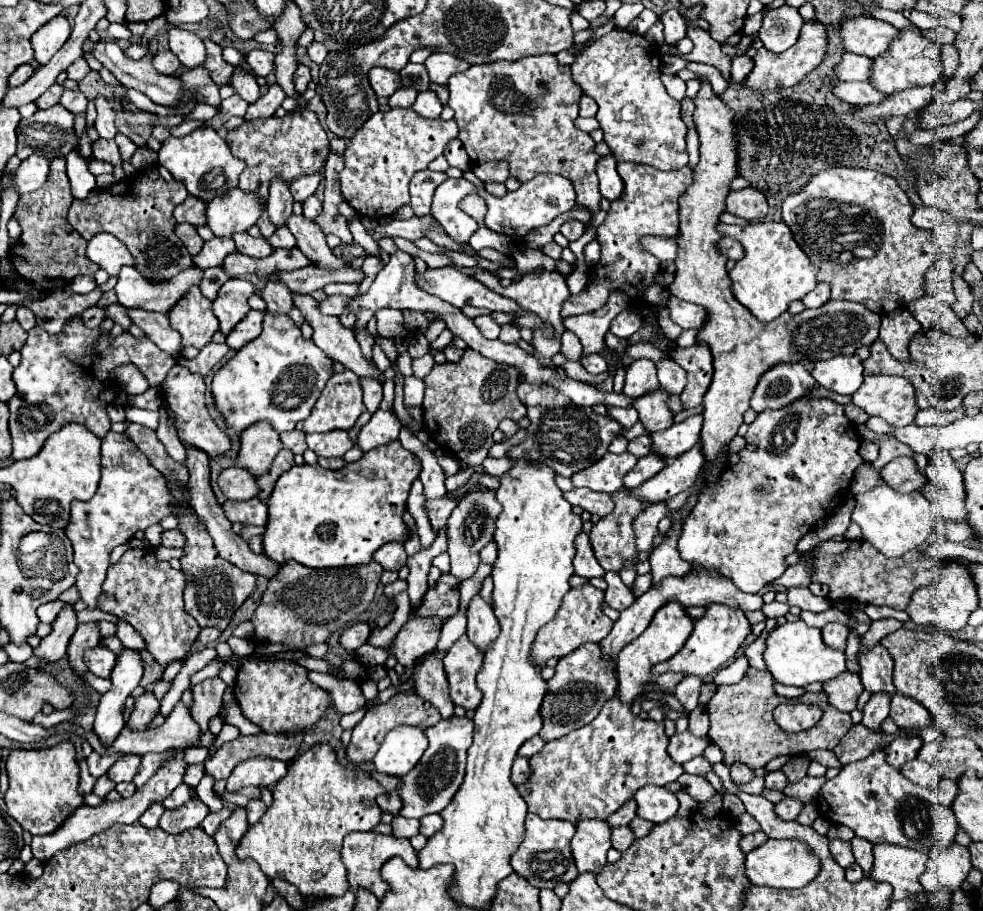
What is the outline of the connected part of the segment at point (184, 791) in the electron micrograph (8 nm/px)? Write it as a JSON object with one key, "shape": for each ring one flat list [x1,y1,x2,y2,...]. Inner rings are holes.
{"shape":[[181,784,171,796,167,796,167,798,163,800,163,806,165,806,167,810,171,810,171,808,177,808,177,806,185,804,189,798,191,798,191,796,189,796,189,786,187,786,187,784]]}

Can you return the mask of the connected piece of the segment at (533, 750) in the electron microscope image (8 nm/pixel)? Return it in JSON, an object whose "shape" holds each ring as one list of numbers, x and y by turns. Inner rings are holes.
{"shape":[[533,736,533,738,529,738,529,740,523,744,521,754,529,758,529,756,537,754,537,752,539,752,543,746,545,746,545,740,541,740,541,736]]}

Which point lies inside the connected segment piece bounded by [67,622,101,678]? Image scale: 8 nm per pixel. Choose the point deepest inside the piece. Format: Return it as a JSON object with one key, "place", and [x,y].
{"place":[87,635]}

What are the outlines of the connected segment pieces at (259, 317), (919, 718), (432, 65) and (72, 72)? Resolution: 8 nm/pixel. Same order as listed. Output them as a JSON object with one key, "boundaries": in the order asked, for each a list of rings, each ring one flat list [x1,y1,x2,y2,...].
{"boundaries":[[[249,310,247,316,231,330,231,334,227,336,227,344,233,350,239,350,241,346,245,346,247,342,251,342,253,338,257,338,261,334,261,322,263,322,263,312,259,310]],[[895,694,893,700,891,700,891,712,889,716,893,718,893,722,899,726,899,728,927,728,933,718,931,714,919,704,919,702,913,702,911,698,907,696,901,696,901,694]],[[433,52,427,60,425,60,429,78,437,84,445,84,449,80,449,76,453,76,455,72,463,72,469,68,467,62,447,54,447,52]],[[77,58,69,68,67,68,67,74,69,74,69,78,71,80,75,80,75,82,79,82,79,80,83,80,87,74,89,74,89,64,87,64,87,60,85,58]]]}

